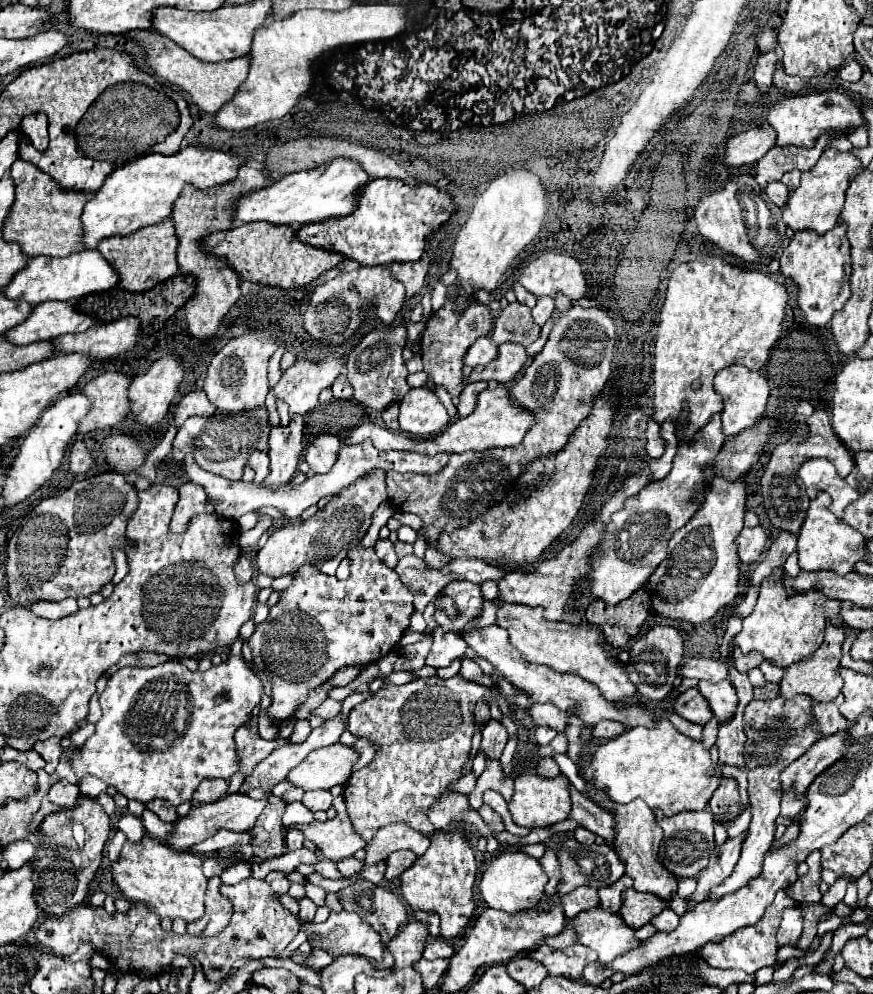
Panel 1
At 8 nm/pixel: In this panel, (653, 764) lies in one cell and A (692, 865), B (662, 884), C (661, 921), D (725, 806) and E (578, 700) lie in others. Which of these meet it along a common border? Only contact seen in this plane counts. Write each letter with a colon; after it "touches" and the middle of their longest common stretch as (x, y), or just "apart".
A: touches (678, 811)
B: touches (621, 803)
C: apart
D: touches (713, 792)
E: touches (645, 727)

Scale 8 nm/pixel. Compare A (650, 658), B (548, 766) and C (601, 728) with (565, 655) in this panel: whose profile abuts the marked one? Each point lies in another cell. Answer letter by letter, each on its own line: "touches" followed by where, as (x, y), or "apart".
A: touches (630, 681)
B: apart
C: apart

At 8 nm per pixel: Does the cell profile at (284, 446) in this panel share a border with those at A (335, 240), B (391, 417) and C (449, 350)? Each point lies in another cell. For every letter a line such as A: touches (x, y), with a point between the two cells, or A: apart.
A: apart
B: apart
C: apart

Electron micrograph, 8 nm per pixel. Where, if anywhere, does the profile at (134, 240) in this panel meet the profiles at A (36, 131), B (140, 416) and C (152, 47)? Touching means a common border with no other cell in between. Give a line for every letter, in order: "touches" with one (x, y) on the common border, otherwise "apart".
A: apart
B: apart
C: apart

